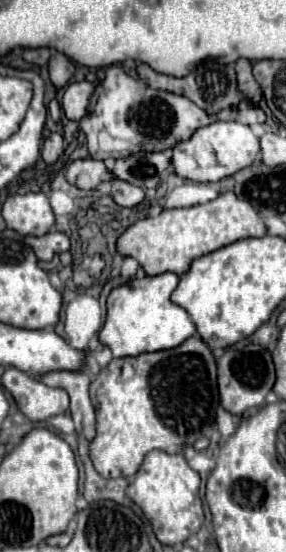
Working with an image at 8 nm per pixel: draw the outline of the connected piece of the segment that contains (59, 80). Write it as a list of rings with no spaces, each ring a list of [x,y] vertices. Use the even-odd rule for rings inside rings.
[[[53,52],[51,54],[51,60],[49,60],[49,78],[51,78],[51,84],[57,90],[69,84],[73,72],[75,72],[75,64],[65,54],[61,54],[61,52]]]

